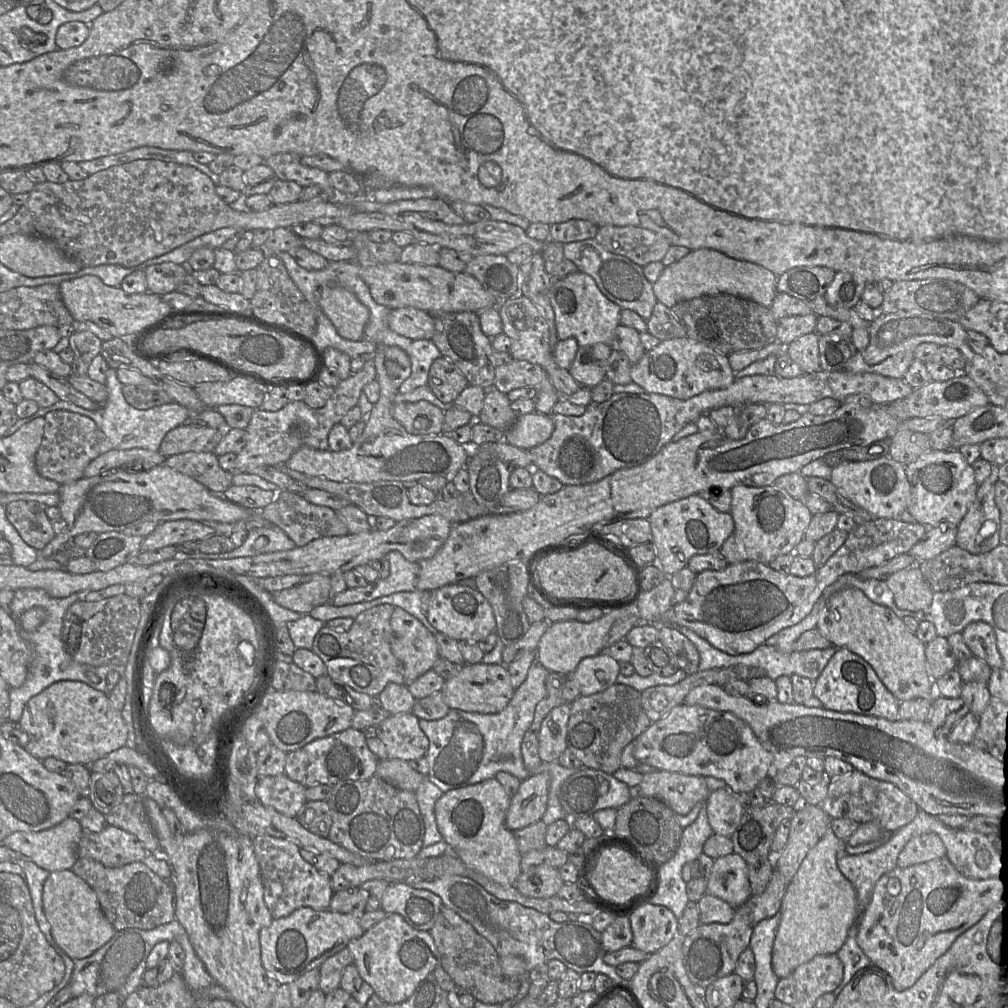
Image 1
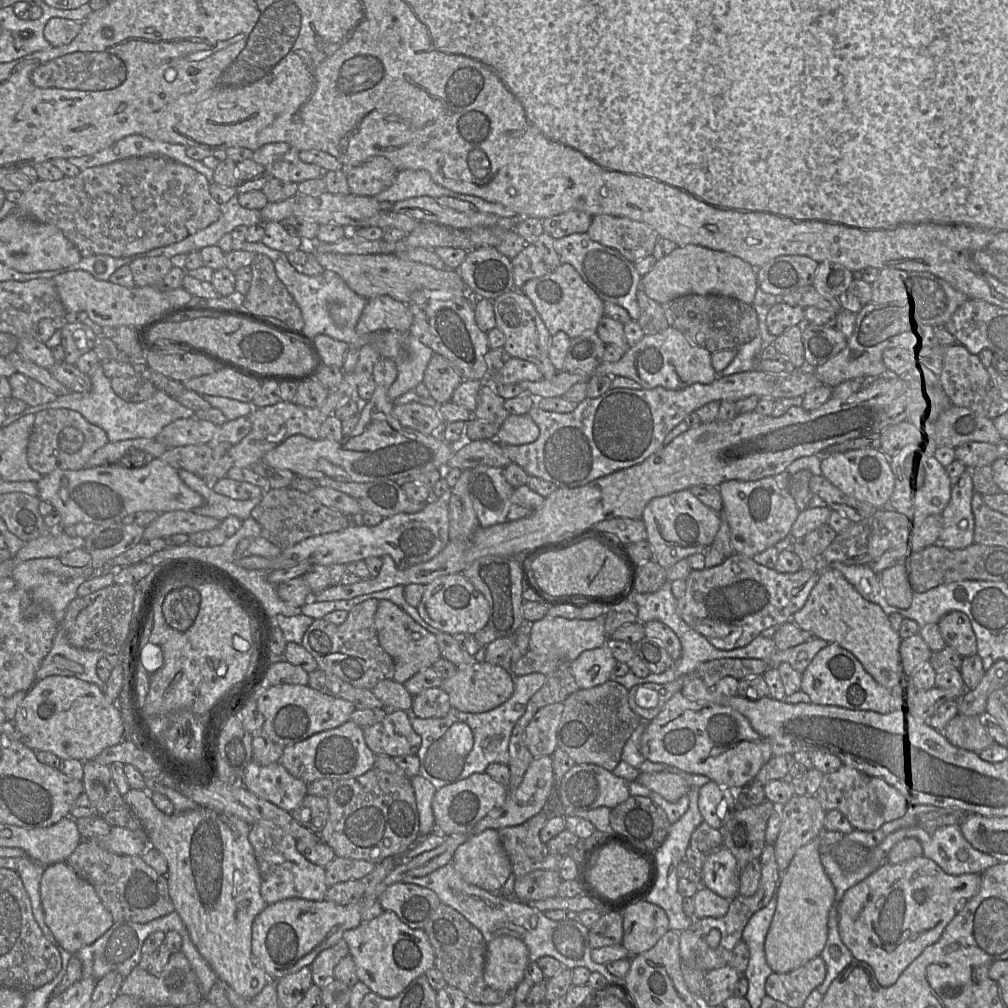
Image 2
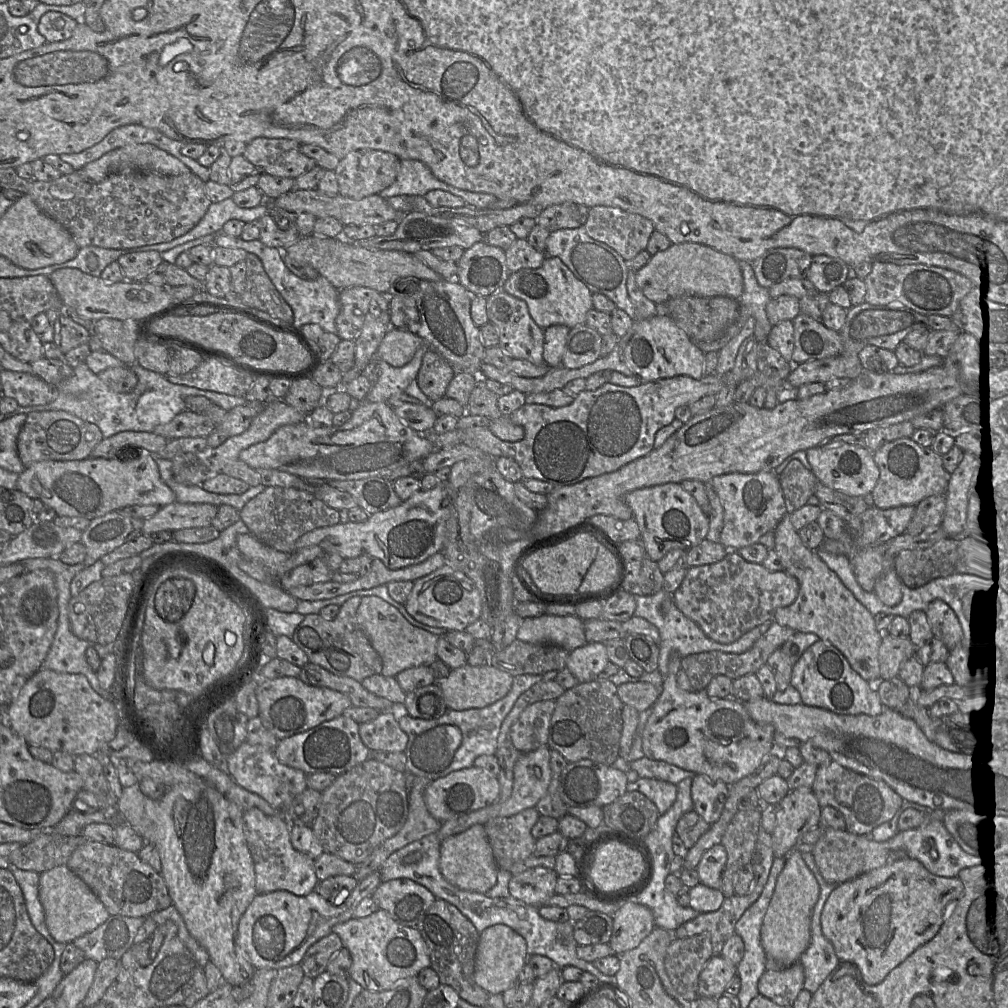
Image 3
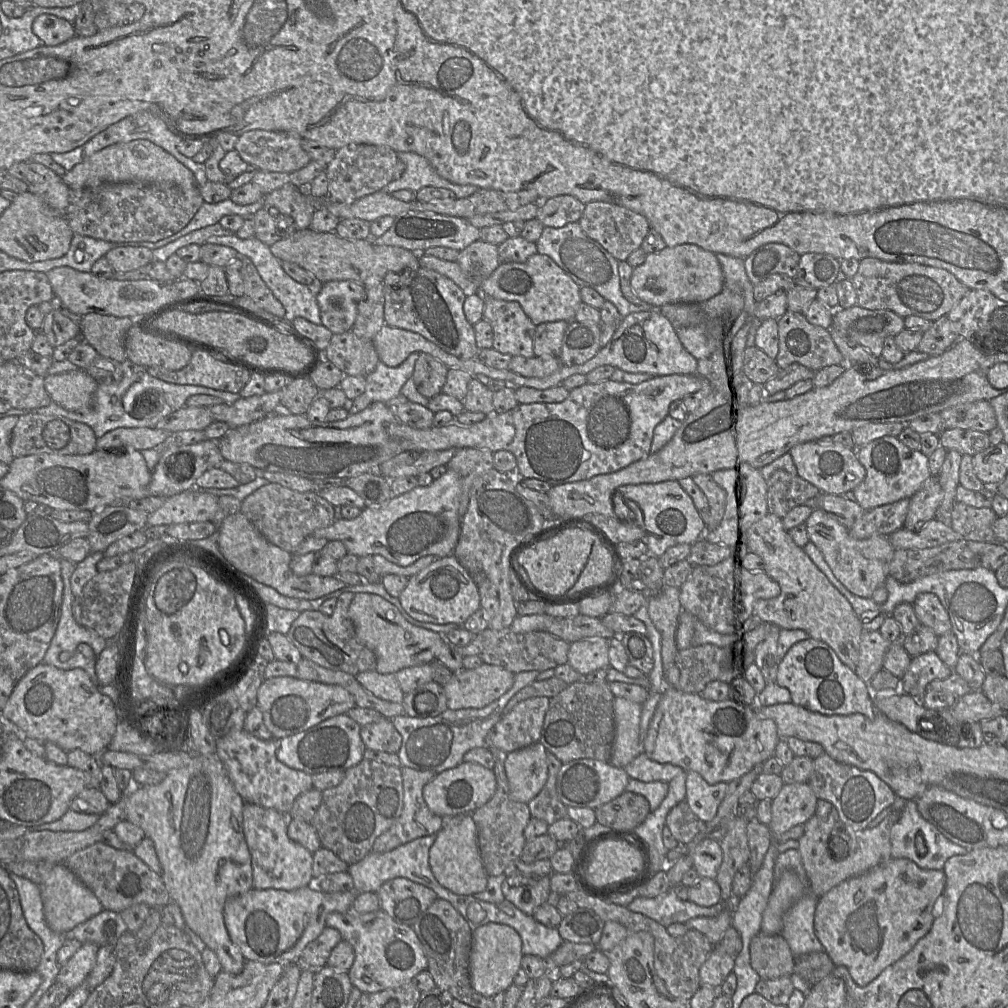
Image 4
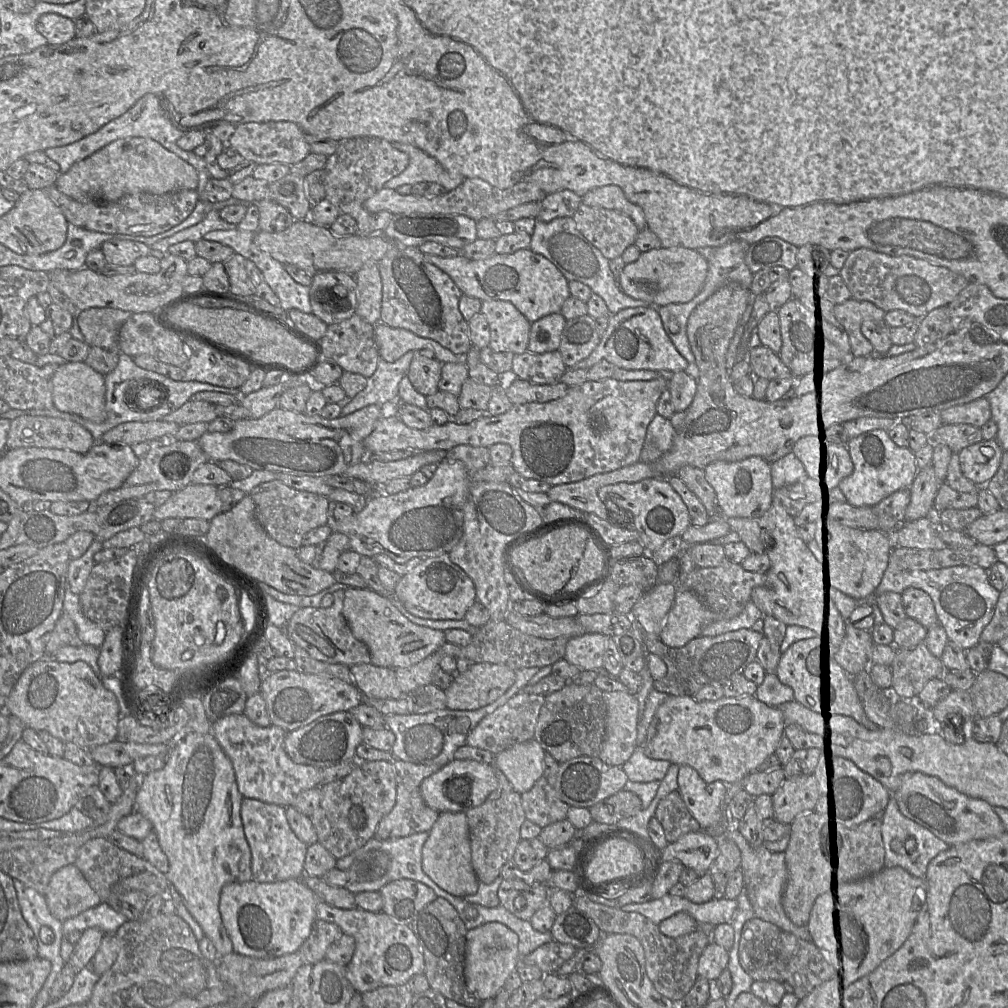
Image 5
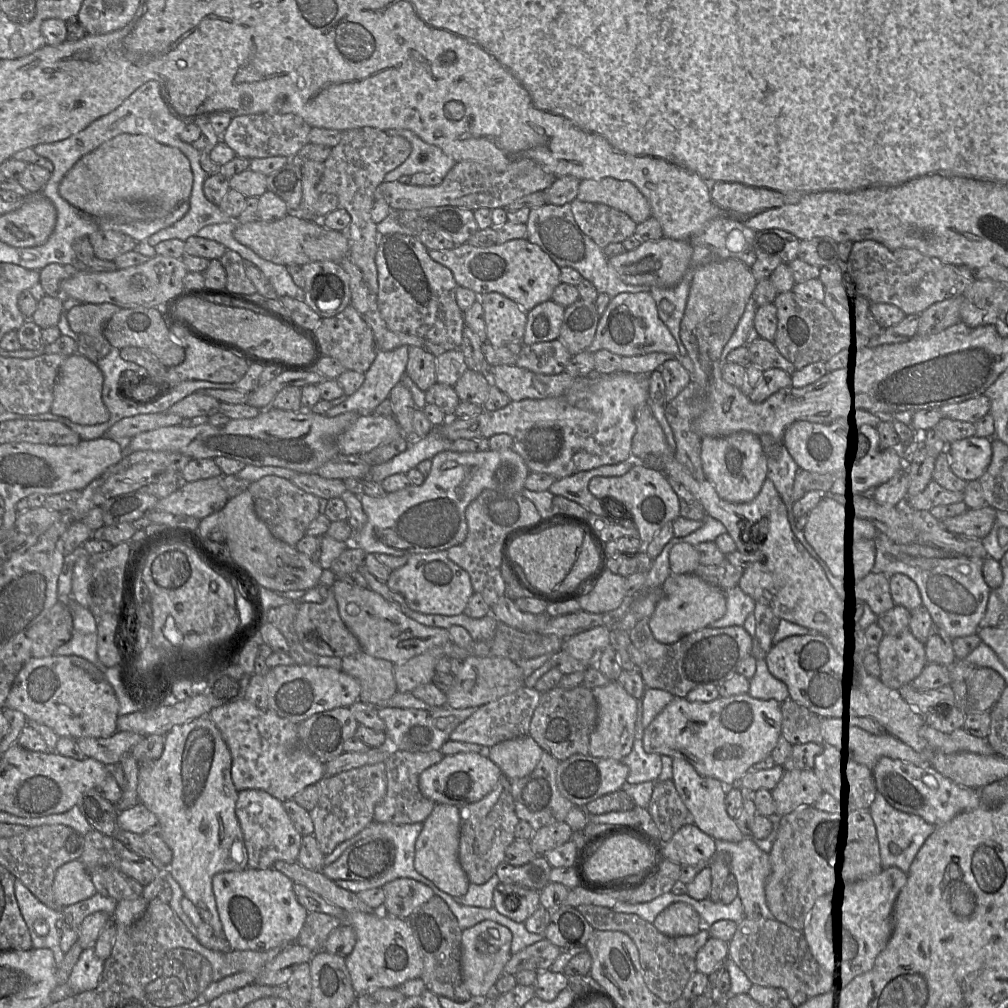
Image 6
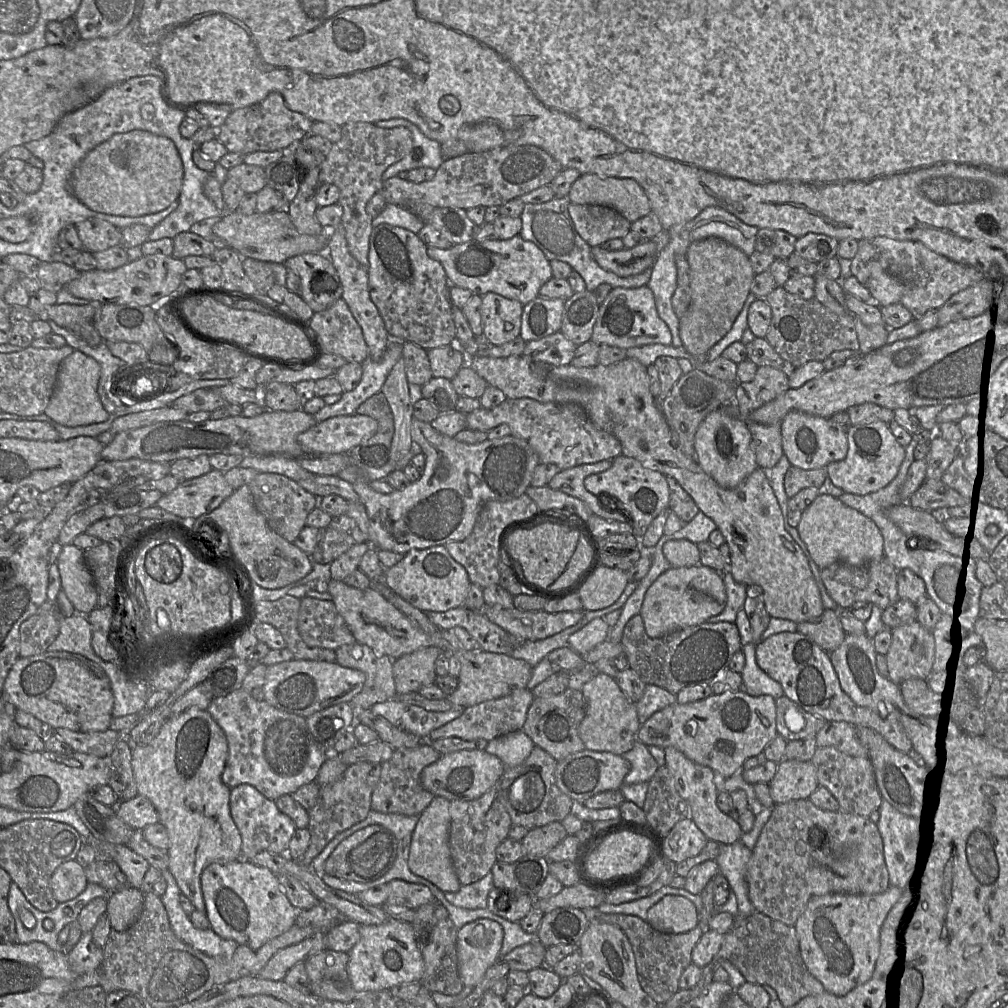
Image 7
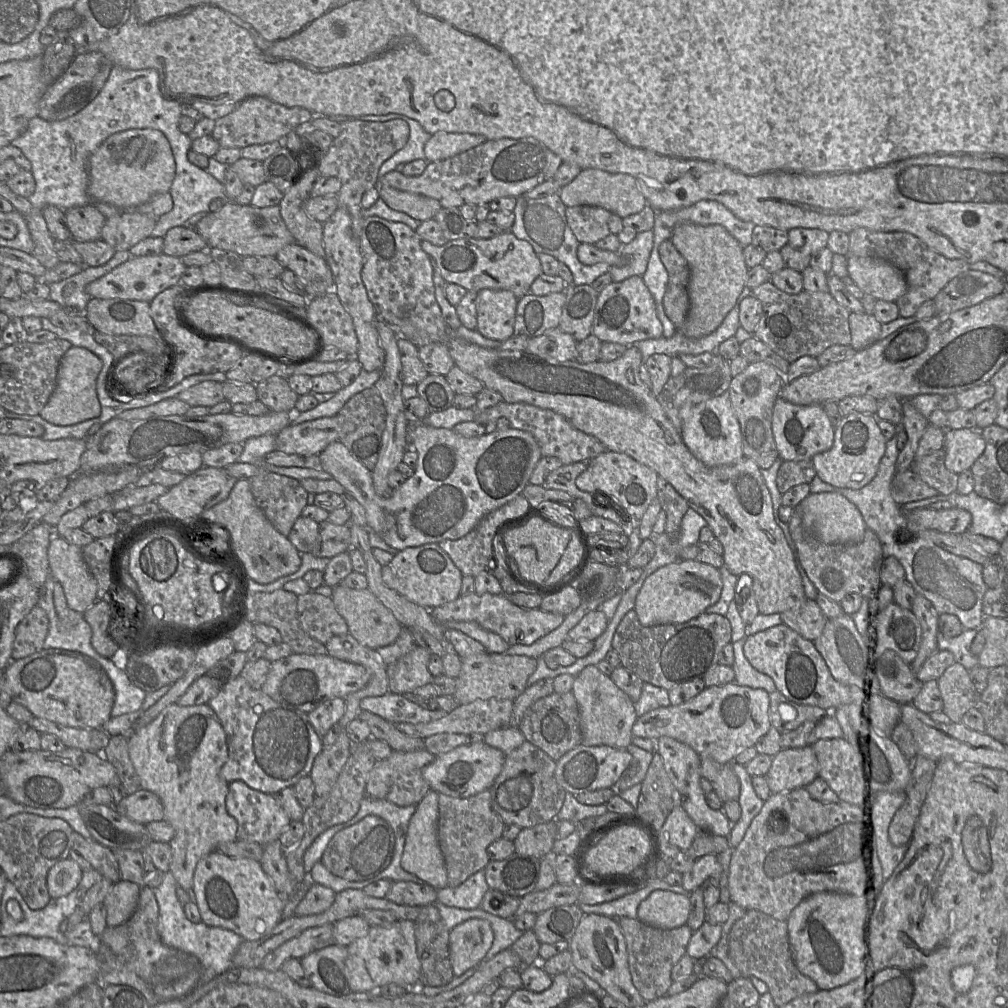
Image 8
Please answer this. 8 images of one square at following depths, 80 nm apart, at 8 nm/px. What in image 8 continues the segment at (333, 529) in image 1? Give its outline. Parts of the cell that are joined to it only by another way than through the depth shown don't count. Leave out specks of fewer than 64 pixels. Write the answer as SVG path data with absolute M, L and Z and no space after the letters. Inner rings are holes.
M270 471L248 480L258 507L274 528L287 537L308 505L309 493L297 479Z

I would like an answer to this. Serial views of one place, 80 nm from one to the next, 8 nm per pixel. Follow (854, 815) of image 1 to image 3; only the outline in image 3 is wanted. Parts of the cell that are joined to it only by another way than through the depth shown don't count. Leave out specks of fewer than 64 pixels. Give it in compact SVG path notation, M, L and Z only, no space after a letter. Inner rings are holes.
M834 761L817 767L812 790L821 807L832 806L838 809L844 816L846 829L858 835L868 834L889 821L899 812L904 802L885 782L852 771Z

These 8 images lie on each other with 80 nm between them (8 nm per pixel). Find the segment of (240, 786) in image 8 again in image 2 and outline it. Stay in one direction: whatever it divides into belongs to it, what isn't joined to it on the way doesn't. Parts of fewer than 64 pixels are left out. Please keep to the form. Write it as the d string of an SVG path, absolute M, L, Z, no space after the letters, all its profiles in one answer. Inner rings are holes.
M259 821L251 825L248 838L259 867L260 893L267 905L288 898L312 901L325 899L328 889L325 868L313 864L300 854L295 838L269 821Z

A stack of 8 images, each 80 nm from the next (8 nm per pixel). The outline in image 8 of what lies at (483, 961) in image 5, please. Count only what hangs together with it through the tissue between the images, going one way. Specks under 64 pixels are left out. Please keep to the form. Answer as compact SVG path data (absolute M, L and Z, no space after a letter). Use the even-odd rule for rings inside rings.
M483 919L466 920L449 932L450 961L455 976L477 967L494 940L490 923Z

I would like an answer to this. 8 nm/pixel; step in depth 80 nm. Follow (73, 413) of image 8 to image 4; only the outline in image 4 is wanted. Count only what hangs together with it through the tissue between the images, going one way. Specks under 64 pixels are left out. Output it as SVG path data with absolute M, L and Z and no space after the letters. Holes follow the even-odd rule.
M86 370L48 373L44 383L52 401L65 409L89 412L94 407L98 382Z

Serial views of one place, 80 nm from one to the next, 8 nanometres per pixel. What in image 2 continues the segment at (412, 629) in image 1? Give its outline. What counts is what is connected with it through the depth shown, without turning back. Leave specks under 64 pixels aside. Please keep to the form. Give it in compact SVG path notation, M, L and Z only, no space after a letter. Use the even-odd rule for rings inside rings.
M378 600L374 625L382 648L393 658L395 673L392 680L403 684L416 673L433 667L441 653L437 638L421 627L405 611L389 600Z

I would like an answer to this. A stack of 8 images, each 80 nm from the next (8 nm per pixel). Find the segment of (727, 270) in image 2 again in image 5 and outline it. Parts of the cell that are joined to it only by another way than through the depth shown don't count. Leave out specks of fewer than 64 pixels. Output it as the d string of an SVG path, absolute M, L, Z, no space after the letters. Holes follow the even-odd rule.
M661 247L641 253L635 262L626 264L620 274L620 288L628 296L646 301L658 311L658 307L693 300L704 286L708 267L702 250Z

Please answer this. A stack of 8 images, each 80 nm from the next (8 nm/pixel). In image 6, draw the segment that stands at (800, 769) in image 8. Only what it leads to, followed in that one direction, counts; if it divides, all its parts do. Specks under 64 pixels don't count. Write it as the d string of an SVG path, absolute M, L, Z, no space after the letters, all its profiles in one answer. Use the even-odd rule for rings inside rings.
M813 769L785 771L771 790L778 817L804 806L813 806L822 793L821 784Z

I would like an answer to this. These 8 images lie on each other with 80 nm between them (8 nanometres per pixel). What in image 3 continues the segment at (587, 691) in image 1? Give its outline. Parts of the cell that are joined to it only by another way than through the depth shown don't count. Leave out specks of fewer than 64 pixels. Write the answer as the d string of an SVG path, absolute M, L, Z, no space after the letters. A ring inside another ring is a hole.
M590 642L569 652L566 667L578 682L596 680L610 662L605 643Z

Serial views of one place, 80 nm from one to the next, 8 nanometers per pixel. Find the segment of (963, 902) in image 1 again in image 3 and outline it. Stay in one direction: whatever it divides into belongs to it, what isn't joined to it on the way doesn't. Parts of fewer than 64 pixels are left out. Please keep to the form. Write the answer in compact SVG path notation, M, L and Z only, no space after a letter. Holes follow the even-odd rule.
M912 858L890 860L879 868L837 885L832 890L821 912L821 930L833 945L840 962L854 964L866 984L876 985L938 934L949 909L961 897L963 891L964 885L957 876L935 875Z

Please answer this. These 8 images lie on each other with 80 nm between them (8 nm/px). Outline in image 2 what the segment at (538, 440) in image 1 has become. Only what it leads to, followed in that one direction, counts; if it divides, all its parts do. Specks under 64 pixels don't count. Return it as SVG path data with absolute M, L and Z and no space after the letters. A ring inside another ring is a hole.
M527 414L509 415L499 426L496 441L500 444L523 445L534 442L539 427Z

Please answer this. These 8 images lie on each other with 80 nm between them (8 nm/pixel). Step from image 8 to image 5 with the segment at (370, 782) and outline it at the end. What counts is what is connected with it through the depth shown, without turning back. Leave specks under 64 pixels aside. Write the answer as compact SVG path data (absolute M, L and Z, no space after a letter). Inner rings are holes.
M394 759L392 763L396 777L396 802L393 809L379 822L374 837L378 840L388 840L420 832L429 832L437 820L439 812L424 802L420 786L425 778L437 772L441 766L415 764L399 759Z

